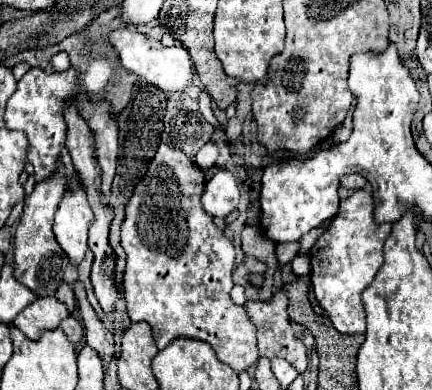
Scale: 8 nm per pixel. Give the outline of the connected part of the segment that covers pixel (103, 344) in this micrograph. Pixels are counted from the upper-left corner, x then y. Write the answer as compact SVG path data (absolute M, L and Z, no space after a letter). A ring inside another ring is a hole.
M79 281L73 285L73 291L75 291L77 305L81 309L81 319L83 319L83 325L85 325L85 341L87 341L89 347L93 347L99 353L103 369L107 369L107 365L113 359L113 351L115 351L113 349L113 335L107 331L107 327L95 315L93 307L87 301L85 289L83 289L83 285Z

